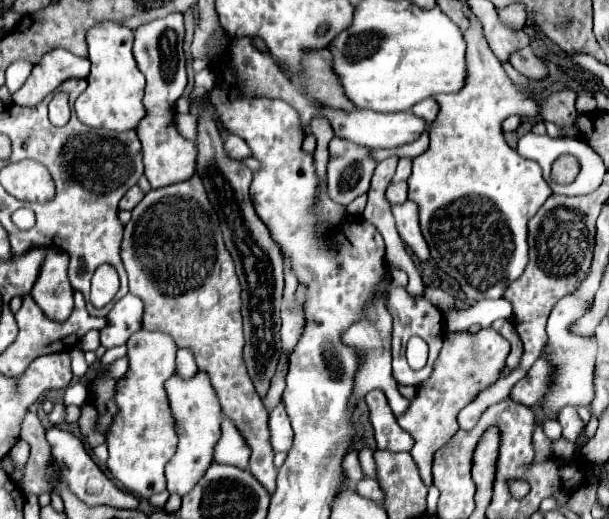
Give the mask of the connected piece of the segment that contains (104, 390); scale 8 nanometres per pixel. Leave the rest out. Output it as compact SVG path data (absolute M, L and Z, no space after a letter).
M114 346L106 350L106 354L100 358L96 374L88 386L88 402L96 408L98 418L96 418L96 432L108 434L118 410L116 410L116 380L106 374L106 368L122 358L126 354L126 346Z

